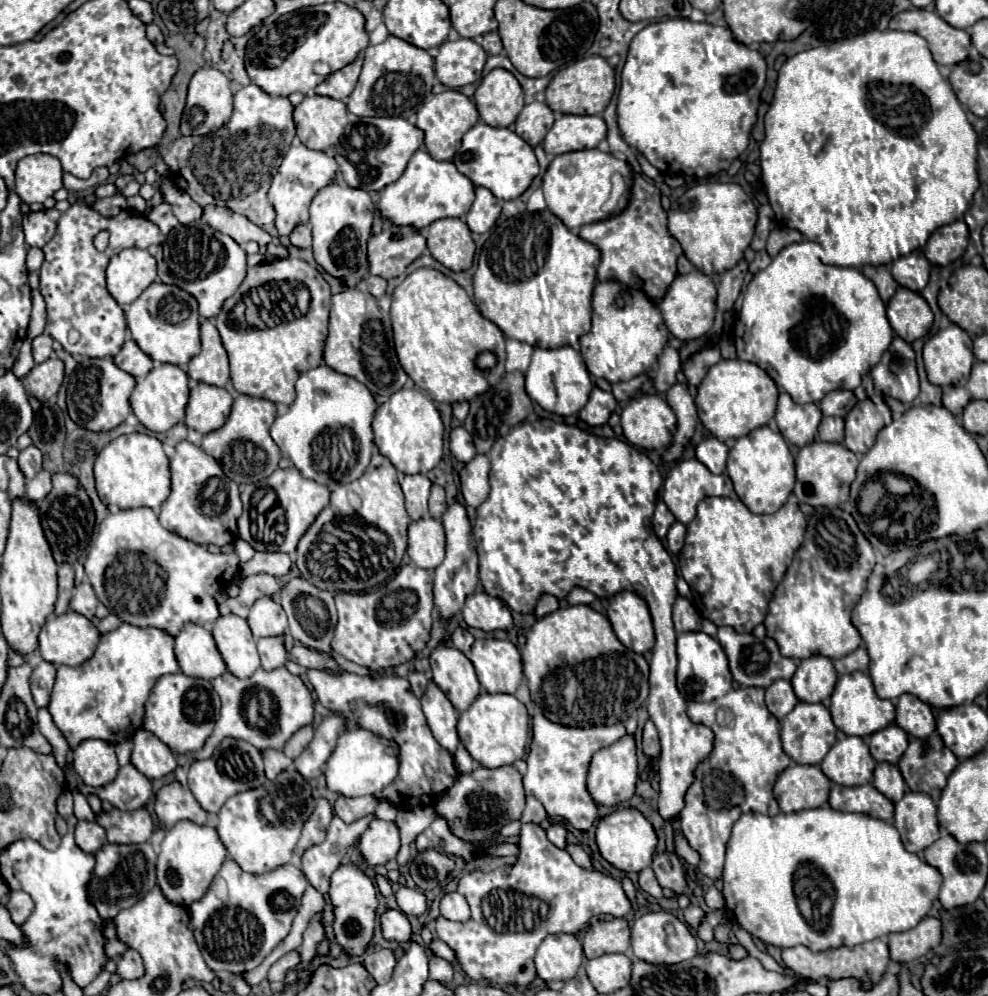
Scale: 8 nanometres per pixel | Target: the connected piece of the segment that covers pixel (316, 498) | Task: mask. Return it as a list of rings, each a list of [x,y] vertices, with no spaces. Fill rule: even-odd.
[[[294,466],[290,468],[278,468],[276,472],[272,472],[272,476],[266,480],[266,484],[270,488],[274,488],[274,492],[278,494],[278,504],[284,508],[284,516],[286,516],[286,532],[284,532],[284,540],[280,544],[274,544],[272,550],[276,552],[286,552],[286,554],[294,554],[298,540],[302,538],[304,530],[308,530],[308,526],[316,520],[316,516],[320,514],[320,510],[324,506],[328,506],[330,502],[330,490],[328,486],[322,486],[314,480],[304,478]]]

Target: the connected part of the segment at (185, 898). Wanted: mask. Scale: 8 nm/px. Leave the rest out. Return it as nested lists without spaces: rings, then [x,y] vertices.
[[[178,822],[172,830],[166,830],[162,840],[162,850],[156,860],[158,886],[164,896],[178,906],[188,908],[192,902],[200,900],[210,888],[214,876],[226,860],[224,844],[212,826],[196,826],[194,822]]]

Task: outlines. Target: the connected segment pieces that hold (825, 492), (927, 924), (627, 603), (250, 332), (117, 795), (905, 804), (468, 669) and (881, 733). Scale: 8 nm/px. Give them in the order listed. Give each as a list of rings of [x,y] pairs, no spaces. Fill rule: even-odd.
[[[812,442],[804,448],[800,448],[796,456],[796,488],[794,494],[800,504],[810,504],[810,506],[840,506],[842,502],[848,500],[850,494],[850,484],[856,478],[856,468],[858,468],[858,456],[852,454],[848,448],[842,444],[830,444],[830,442]]]
[[[926,916],[916,928],[888,936],[890,958],[894,962],[908,964],[908,962],[914,962],[914,960],[922,958],[924,954],[928,954],[940,942],[942,942],[940,920]]]
[[[618,592],[608,606],[608,620],[614,634],[632,652],[644,654],[654,646],[654,628],[648,604],[632,592]]]
[[[286,258],[248,268],[244,282],[238,286],[236,294],[224,302],[220,314],[214,320],[224,350],[230,358],[230,376],[234,388],[240,394],[266,398],[276,404],[292,404],[296,398],[294,384],[298,376],[320,366],[322,362],[324,340],[328,336],[328,312],[330,284],[304,260]],[[290,282],[308,286],[310,308],[306,314],[300,314],[300,310],[288,302],[284,288]]]
[[[126,764],[118,770],[118,776],[108,786],[102,786],[100,790],[92,790],[80,782],[78,786],[84,794],[98,794],[102,800],[108,800],[112,806],[120,810],[138,810],[144,808],[152,796],[152,782],[144,778],[132,764]]]
[[[906,792],[904,798],[896,802],[894,826],[902,836],[904,848],[920,854],[940,838],[934,800],[924,792]]]
[[[438,646],[430,654],[432,680],[448,696],[458,712],[468,706],[480,694],[480,682],[476,678],[472,662],[452,646]]]
[[[890,724],[884,730],[878,730],[868,738],[870,754],[876,762],[890,762],[898,764],[900,756],[908,748],[908,734],[900,730],[900,726]]]

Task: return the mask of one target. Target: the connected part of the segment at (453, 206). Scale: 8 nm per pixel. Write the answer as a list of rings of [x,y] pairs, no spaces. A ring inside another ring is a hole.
[[[424,148],[416,150],[404,174],[378,192],[378,212],[382,220],[396,226],[412,226],[418,232],[440,218],[460,218],[474,202],[474,184],[456,170],[452,162],[434,160]]]

